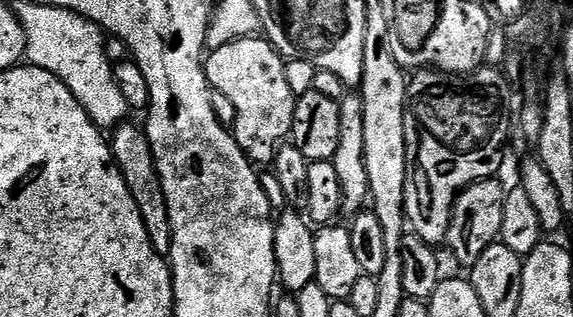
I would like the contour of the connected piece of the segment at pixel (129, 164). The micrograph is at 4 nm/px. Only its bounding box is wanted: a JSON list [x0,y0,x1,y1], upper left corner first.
[112,122,171,254]

